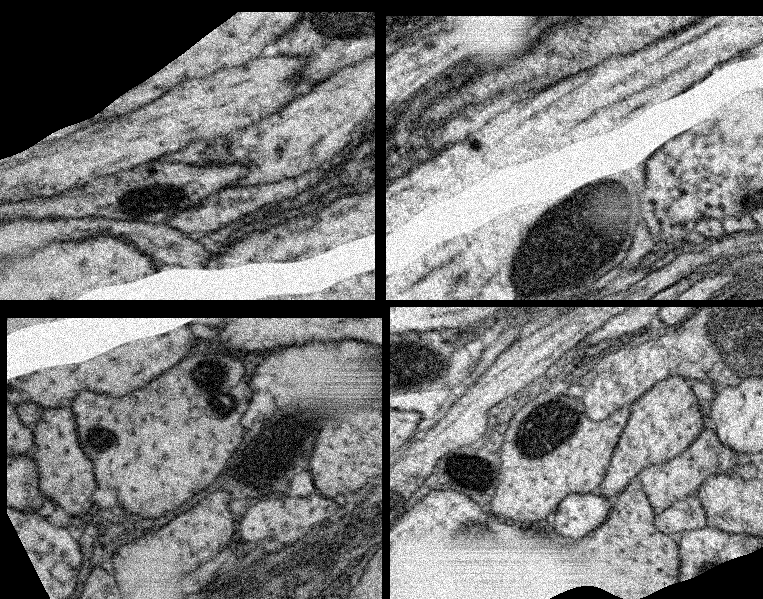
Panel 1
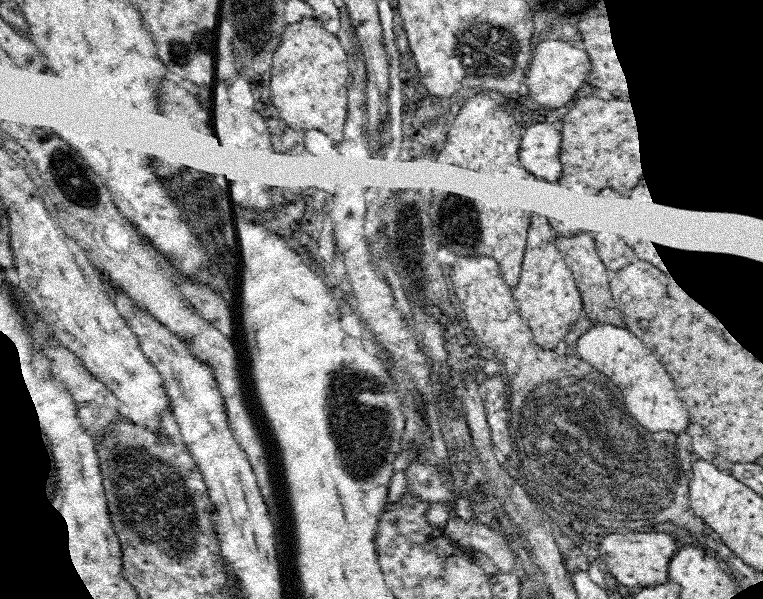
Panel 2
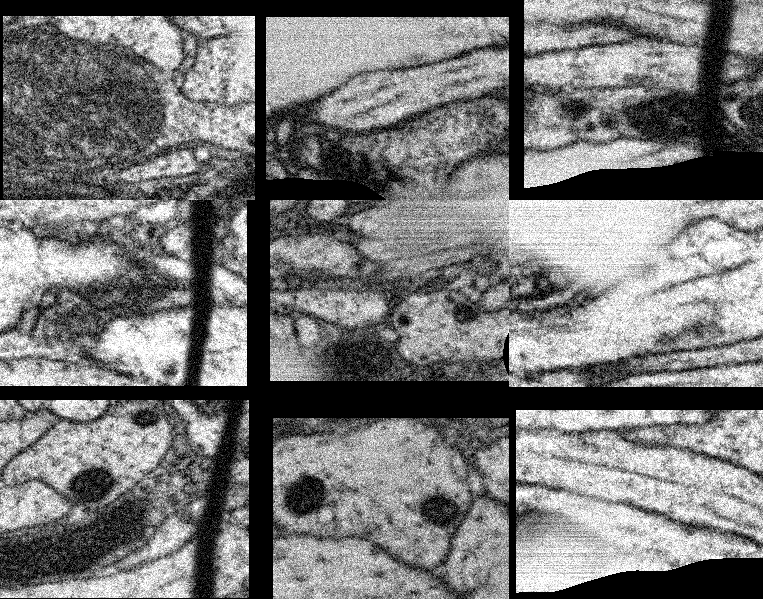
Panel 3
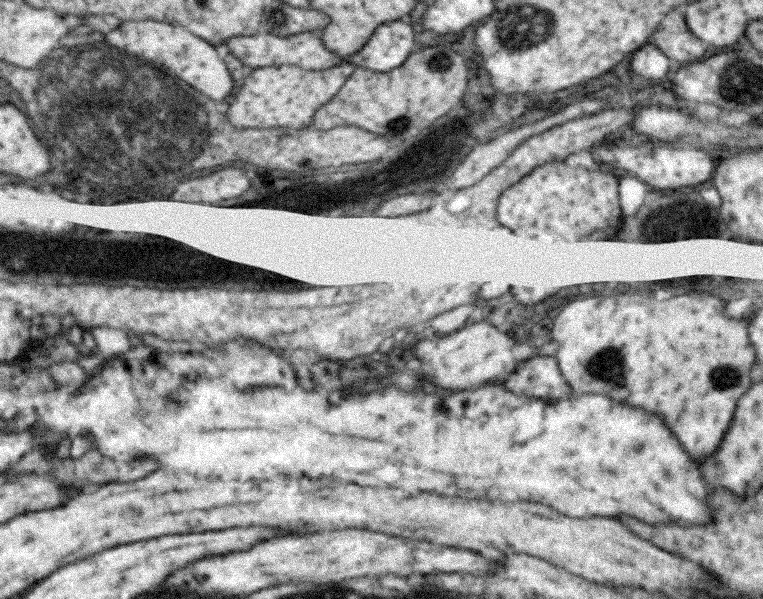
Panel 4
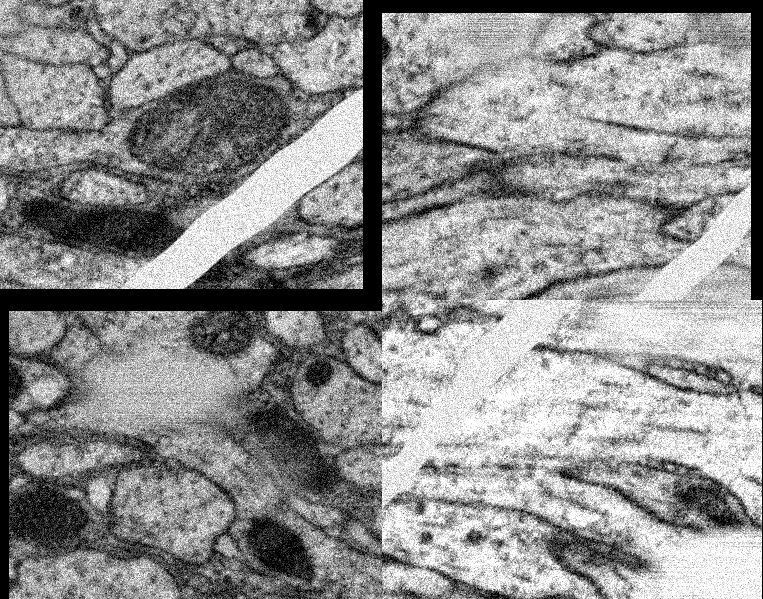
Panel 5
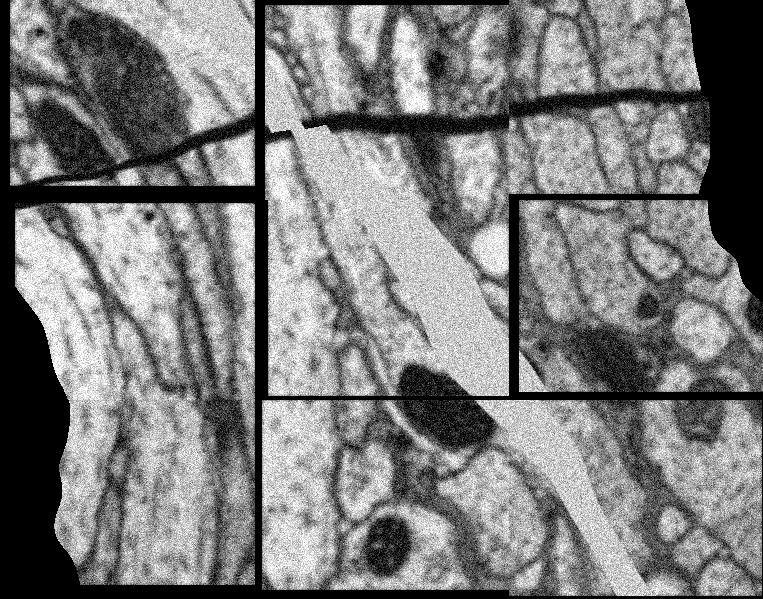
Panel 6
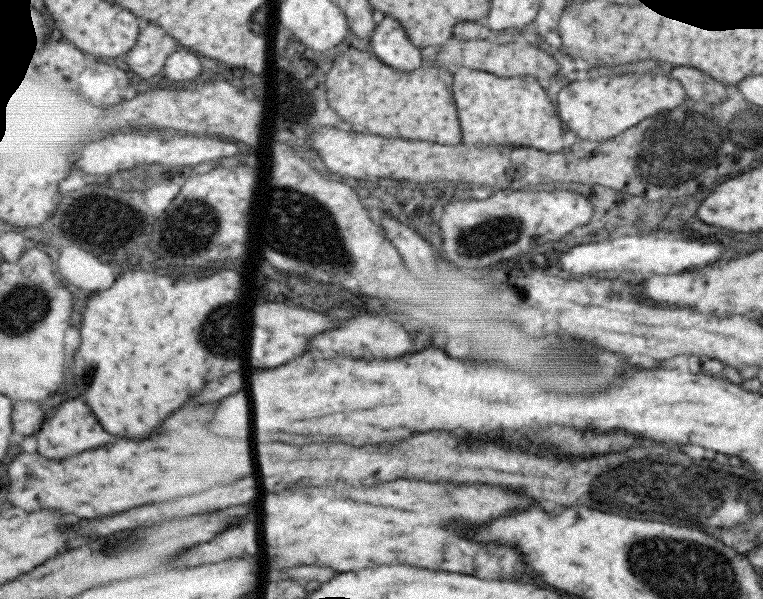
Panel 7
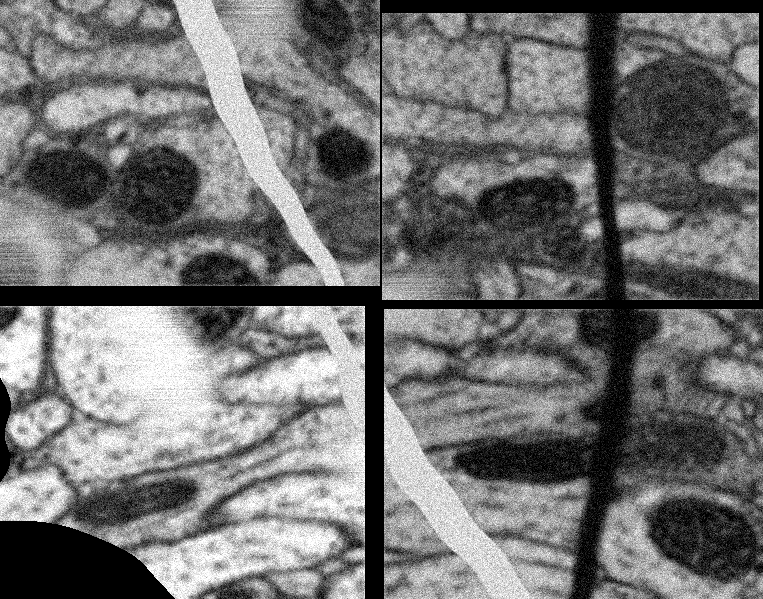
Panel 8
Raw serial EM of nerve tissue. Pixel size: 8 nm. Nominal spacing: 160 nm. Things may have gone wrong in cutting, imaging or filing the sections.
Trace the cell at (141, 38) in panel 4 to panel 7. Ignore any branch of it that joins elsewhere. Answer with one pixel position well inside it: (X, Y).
(595, 110)

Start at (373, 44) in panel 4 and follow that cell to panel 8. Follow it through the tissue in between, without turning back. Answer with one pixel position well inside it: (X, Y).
(449, 17)

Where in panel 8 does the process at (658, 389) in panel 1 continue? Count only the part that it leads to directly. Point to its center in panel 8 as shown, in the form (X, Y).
(548, 79)

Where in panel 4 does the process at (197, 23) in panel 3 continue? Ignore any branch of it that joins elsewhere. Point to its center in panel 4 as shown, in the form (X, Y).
(304, 50)

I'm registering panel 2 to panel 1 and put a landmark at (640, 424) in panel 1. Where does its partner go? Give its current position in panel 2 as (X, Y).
(537, 290)

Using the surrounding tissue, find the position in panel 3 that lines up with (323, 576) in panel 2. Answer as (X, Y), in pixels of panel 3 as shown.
(586, 345)

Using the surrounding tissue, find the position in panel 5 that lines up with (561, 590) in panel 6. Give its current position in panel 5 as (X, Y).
(64, 461)

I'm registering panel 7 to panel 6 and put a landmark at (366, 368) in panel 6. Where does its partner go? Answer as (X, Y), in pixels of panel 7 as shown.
(373, 314)

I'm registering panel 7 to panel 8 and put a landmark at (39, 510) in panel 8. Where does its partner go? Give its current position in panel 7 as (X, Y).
(60, 541)

